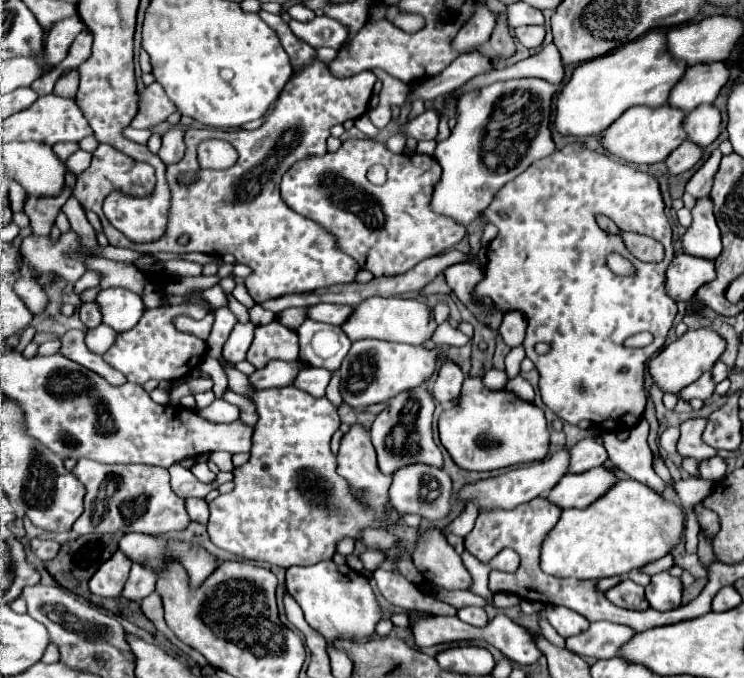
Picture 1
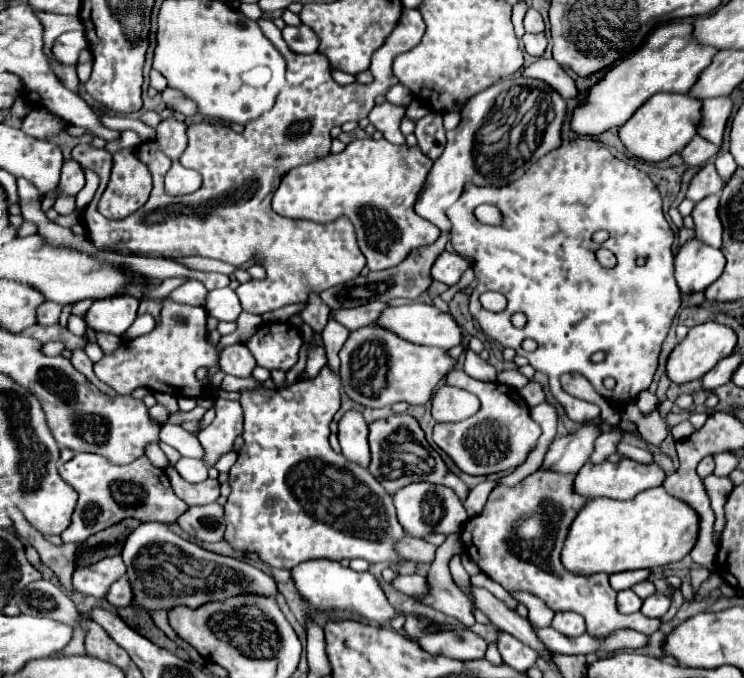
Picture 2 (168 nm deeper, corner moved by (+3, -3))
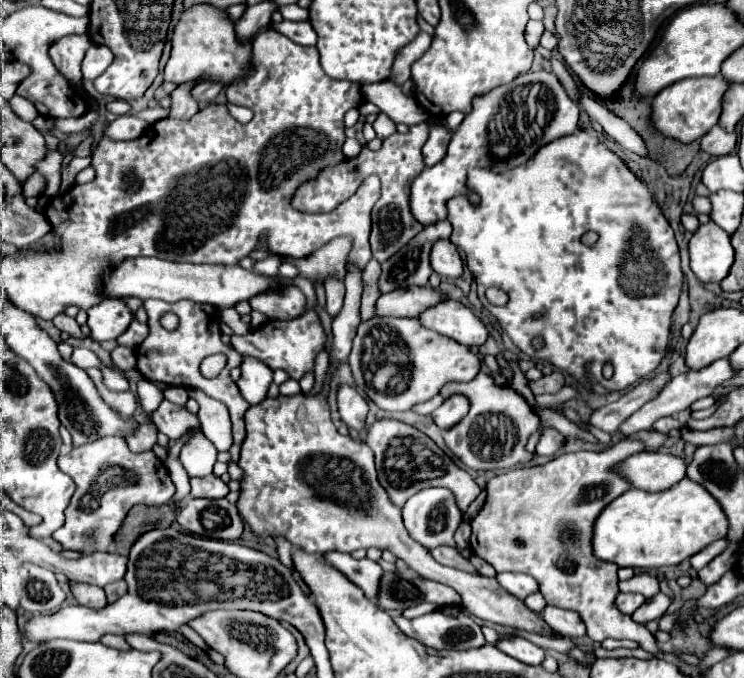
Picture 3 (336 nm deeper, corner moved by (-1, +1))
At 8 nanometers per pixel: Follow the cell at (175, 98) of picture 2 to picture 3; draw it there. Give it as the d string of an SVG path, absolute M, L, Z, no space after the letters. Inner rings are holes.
M198 82L190 92L196 102L212 102L220 90L222 90L222 86L214 84L214 82Z

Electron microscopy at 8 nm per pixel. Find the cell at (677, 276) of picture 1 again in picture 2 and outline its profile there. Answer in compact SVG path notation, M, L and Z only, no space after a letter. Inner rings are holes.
M690 238L682 244L676 254L676 282L682 294L704 292L712 282L716 282L724 270L724 254L712 246Z

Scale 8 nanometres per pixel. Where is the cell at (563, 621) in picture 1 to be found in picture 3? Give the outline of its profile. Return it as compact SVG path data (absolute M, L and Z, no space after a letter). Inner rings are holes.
M546 606L542 610L542 616L546 618L546 622L550 622L552 630L558 630L562 636L570 636L570 638L586 636L586 626L584 626L580 614L574 610Z

